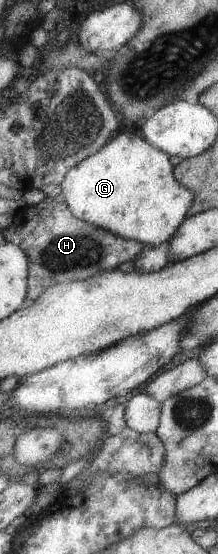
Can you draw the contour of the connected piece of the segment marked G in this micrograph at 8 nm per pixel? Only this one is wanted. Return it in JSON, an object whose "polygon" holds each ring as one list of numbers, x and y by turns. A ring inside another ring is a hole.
{"polygon":[[117,133,97,153,90,155,66,175,61,184,66,202,75,217,112,231,121,237,137,240,150,246,171,241,181,224,189,216,195,197,194,191,184,186,174,174,171,157,155,147,147,138,133,133]]}

